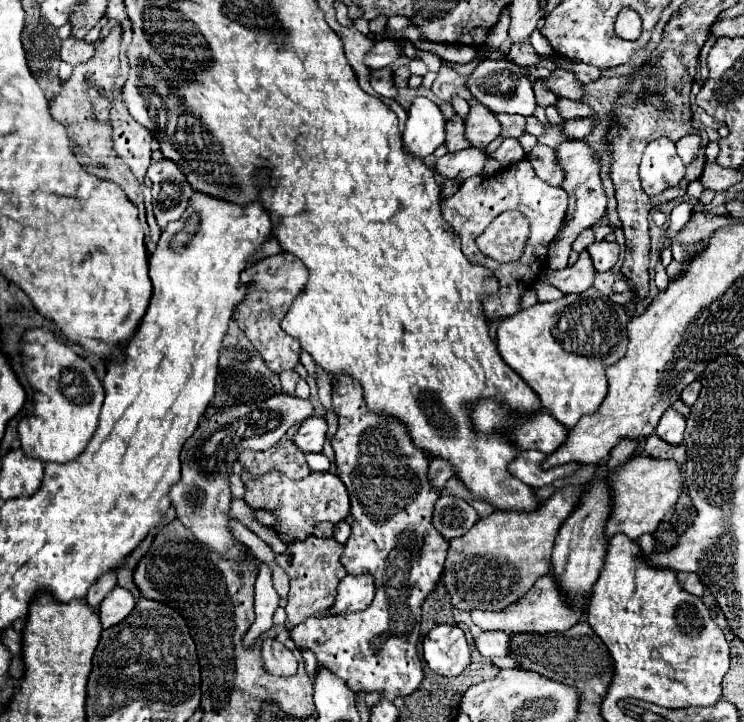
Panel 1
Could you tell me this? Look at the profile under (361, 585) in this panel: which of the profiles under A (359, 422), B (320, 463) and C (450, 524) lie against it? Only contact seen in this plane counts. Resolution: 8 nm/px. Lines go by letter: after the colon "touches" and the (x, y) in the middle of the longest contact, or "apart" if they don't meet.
A: touches (372, 598)
B: apart
C: apart

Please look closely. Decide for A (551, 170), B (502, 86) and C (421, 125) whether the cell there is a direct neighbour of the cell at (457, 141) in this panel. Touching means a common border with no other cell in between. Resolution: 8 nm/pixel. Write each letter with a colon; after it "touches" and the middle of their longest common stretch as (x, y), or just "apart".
A: apart
B: apart
C: touches (446, 132)

